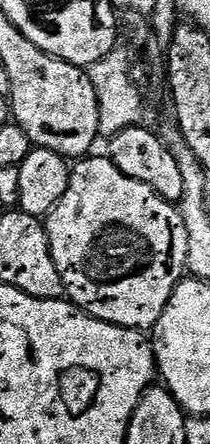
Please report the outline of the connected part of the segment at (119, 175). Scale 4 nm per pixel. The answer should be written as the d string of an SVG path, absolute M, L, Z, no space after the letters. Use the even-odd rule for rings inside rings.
M87 155L81 158L71 168L67 190L64 191L64 195L60 201L56 203L56 207L52 207L52 211L47 213L44 218L48 243L52 251L52 263L56 263L56 271L60 271L60 279L62 280L65 296L73 301L79 309L84 310L88 315L92 315L104 323L112 323L125 329L150 331L153 329L154 324L157 323L157 320L160 319L161 312L164 311L165 305L173 293L173 289L188 273L186 267L186 260L188 259L188 231L184 227L182 211L175 202L166 201L156 191L152 191L152 187L148 187L144 183L140 183L136 179L124 175L124 171L120 171L110 162L109 156L94 156Z

